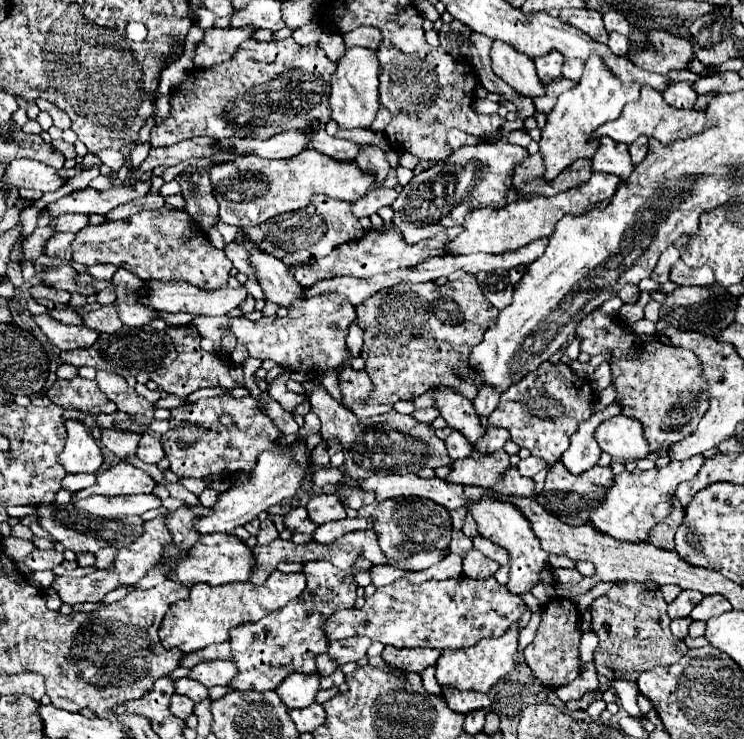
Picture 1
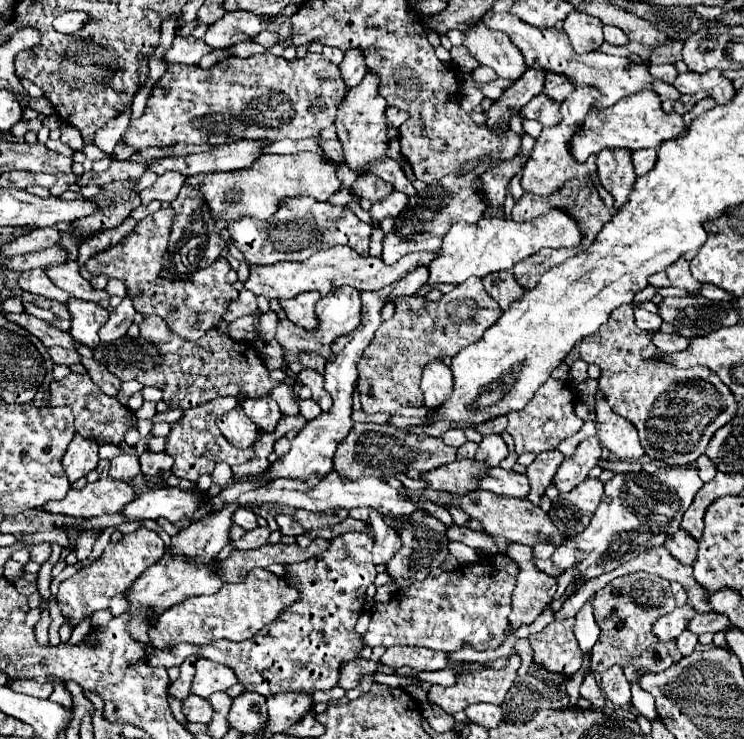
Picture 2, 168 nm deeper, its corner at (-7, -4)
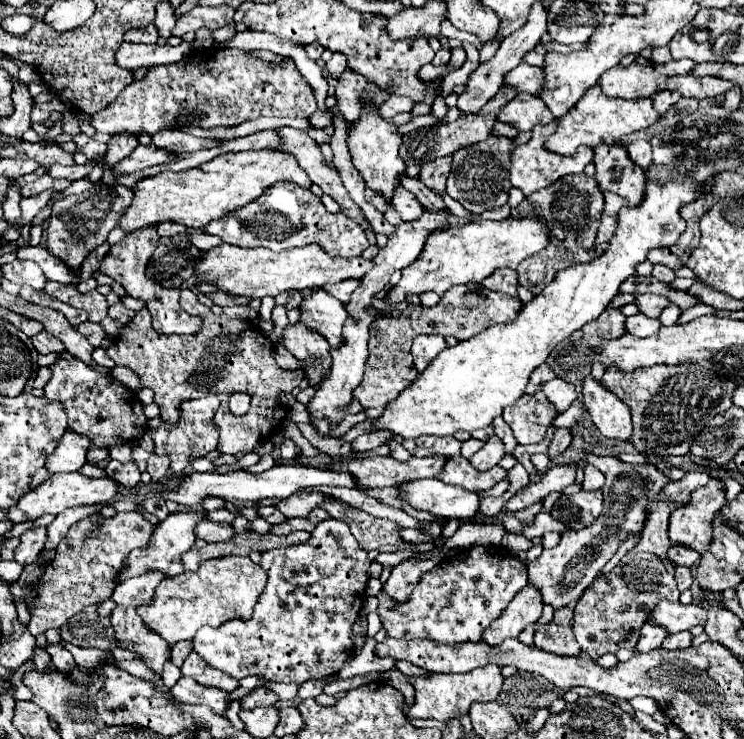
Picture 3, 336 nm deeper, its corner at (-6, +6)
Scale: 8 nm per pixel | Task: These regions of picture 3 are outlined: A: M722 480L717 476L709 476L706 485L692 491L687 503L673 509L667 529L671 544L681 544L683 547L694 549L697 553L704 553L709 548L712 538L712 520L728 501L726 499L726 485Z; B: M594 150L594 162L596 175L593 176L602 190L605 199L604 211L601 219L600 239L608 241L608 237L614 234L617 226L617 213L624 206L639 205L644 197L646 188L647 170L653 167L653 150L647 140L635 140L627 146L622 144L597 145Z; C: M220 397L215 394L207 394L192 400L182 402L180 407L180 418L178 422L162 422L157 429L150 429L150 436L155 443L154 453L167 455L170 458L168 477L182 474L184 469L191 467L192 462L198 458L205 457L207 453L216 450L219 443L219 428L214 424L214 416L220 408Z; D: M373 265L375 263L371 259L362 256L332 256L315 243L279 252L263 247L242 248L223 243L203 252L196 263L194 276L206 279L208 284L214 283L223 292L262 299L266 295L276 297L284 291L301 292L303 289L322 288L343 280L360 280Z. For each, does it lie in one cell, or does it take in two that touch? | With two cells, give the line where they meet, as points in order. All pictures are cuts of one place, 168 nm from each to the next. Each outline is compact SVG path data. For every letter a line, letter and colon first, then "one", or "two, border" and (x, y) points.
A: one
B: two, border (627, 146), (626, 152), (629, 158), (646, 171)
C: one
D: one

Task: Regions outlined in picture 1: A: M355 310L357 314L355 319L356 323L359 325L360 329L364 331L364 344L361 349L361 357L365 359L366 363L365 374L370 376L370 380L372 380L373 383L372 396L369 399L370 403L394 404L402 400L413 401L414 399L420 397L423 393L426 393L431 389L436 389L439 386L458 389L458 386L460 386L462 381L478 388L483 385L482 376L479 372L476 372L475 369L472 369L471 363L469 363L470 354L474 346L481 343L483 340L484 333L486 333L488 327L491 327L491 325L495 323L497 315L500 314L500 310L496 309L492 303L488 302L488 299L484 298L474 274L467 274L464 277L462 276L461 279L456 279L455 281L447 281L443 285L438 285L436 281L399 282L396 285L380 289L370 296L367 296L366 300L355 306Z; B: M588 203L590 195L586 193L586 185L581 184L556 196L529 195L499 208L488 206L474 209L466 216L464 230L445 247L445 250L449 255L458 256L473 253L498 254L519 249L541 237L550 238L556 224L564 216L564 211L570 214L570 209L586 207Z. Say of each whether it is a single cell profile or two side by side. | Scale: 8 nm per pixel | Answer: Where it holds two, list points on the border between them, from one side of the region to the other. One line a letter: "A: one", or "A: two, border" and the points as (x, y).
A: one
B: one

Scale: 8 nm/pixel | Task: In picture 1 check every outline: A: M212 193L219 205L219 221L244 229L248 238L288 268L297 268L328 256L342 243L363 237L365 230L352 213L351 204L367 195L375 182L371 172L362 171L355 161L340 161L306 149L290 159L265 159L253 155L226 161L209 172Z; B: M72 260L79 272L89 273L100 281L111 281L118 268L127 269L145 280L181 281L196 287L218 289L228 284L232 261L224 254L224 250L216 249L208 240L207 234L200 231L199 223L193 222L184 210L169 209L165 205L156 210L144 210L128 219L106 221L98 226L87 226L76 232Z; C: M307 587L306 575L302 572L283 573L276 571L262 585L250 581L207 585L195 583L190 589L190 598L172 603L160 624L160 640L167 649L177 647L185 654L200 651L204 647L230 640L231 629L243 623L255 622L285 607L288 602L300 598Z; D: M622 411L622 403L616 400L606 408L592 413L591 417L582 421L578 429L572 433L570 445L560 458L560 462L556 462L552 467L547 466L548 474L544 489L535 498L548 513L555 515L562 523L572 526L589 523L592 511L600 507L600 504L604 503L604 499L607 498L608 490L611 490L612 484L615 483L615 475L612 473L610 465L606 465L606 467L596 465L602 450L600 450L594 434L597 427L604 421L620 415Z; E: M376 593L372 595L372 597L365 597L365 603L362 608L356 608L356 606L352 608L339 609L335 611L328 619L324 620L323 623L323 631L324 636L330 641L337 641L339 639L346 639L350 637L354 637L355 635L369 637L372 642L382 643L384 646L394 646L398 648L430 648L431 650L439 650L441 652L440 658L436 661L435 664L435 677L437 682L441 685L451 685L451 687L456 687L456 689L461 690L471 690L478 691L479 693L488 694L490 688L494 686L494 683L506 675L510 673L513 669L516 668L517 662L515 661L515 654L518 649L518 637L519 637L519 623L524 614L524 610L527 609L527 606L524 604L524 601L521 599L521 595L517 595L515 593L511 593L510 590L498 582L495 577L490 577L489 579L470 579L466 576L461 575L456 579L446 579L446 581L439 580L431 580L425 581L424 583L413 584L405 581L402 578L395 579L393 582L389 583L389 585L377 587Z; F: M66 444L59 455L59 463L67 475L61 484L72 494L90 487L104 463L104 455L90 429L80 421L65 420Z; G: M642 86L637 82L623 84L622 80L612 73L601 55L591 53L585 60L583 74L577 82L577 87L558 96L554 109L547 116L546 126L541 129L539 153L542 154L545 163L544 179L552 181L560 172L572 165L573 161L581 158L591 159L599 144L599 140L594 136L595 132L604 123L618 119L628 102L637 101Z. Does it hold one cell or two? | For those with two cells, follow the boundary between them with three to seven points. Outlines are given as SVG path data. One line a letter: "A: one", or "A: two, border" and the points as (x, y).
A: two, border (350, 204), (346, 200), (317, 194), (302, 209), (278, 214), (244, 229)
B: two, border (76, 265), (110, 262), (118, 267)
C: one
D: two, border (560, 461), (574, 474), (596, 465)
E: two, border (519, 620), (517, 619), (500, 636), (481, 637), (470, 646), (445, 649), (441, 652)
F: two, border (67, 473), (91, 472), (95, 474)
G: one

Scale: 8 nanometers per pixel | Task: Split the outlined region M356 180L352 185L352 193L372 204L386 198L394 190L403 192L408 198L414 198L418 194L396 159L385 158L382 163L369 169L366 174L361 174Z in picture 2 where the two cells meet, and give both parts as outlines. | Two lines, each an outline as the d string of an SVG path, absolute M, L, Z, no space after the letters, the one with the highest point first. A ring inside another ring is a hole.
M385 158L378 166L369 169L371 174L375 174L390 183L395 191L403 192L408 198L414 198L418 194L417 189L413 187L413 183L406 177L406 173L402 165L396 159Z
M367 171L366 174L361 174L354 182L352 193L357 198L367 199L372 204L378 203L379 200L386 198L394 191L390 183L386 183L379 176L371 174Z

